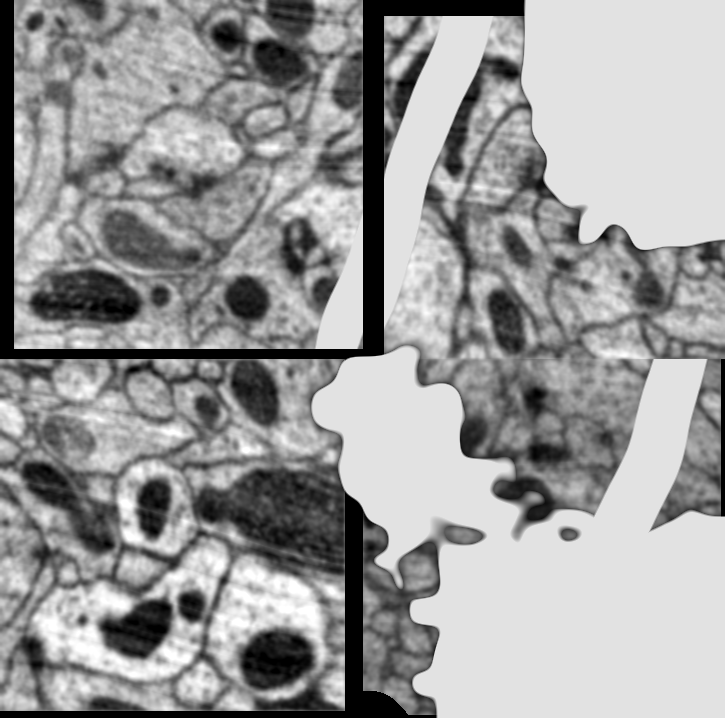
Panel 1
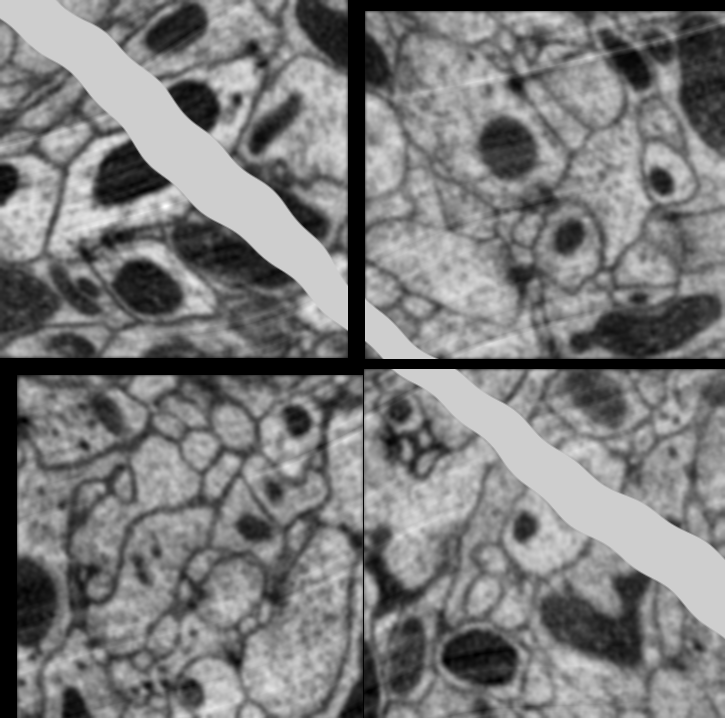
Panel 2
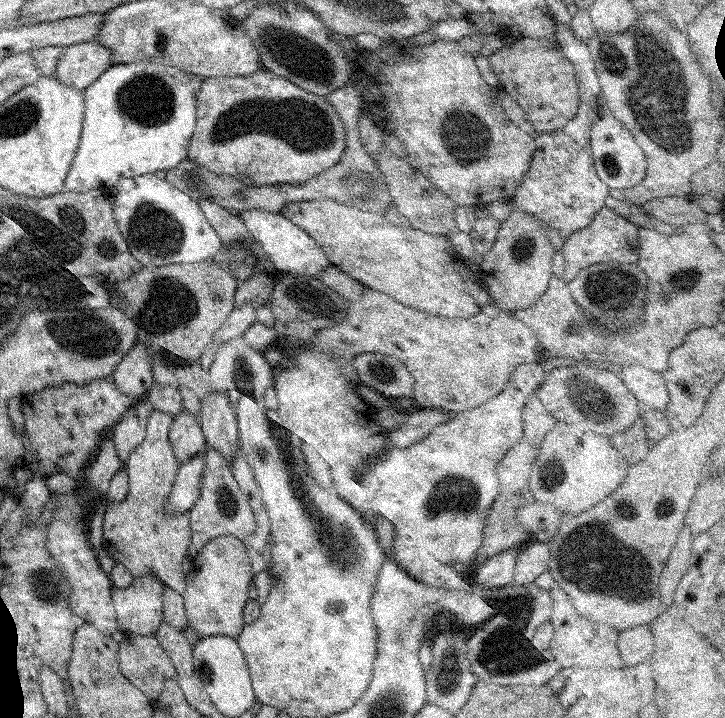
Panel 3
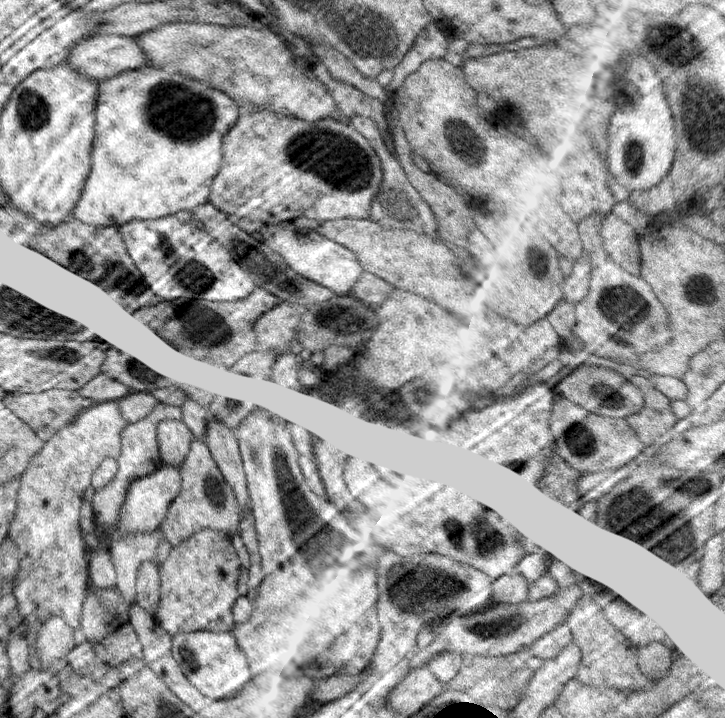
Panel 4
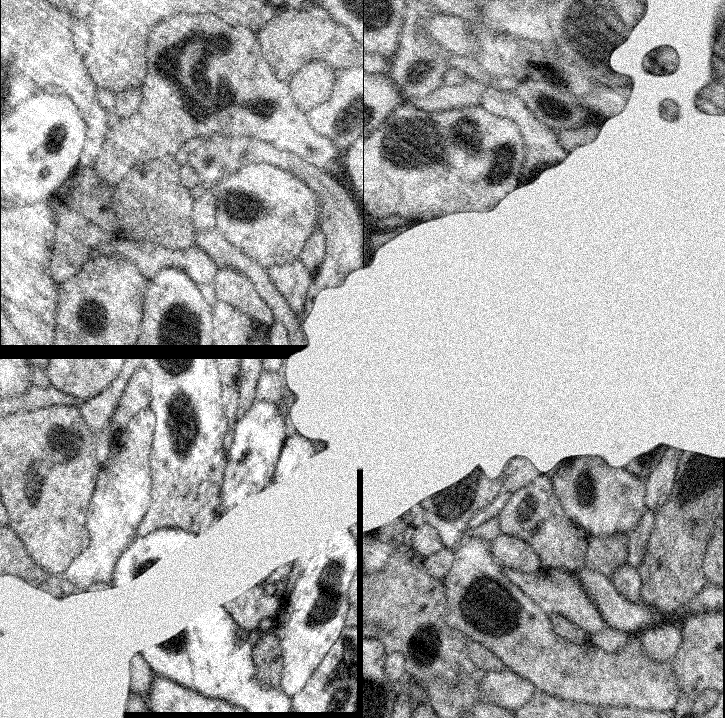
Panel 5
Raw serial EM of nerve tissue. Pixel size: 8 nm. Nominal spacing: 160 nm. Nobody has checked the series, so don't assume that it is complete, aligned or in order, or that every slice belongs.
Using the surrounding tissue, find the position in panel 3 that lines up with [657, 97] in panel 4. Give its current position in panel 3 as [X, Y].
[617, 116]

